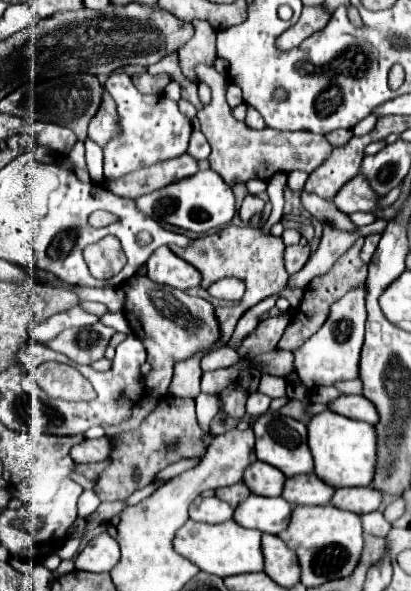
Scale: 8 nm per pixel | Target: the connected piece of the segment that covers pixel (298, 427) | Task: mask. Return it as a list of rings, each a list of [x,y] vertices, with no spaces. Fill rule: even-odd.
[[[269,410],[253,422],[253,430],[255,430],[255,440],[257,440],[255,454],[261,462],[267,462],[279,468],[287,478],[313,472],[313,458],[311,458],[311,450],[307,444],[307,426],[303,422]]]

